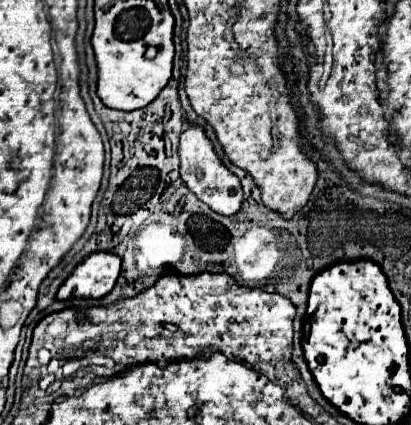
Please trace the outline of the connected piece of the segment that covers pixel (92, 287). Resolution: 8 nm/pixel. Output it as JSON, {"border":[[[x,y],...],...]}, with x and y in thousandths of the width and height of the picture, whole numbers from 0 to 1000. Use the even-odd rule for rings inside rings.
{"border":[[[226,595],[182,638],[139,685],[139,708],[168,704],[246,704],[255,699],[294,642],[294,609],[275,595]]]}

